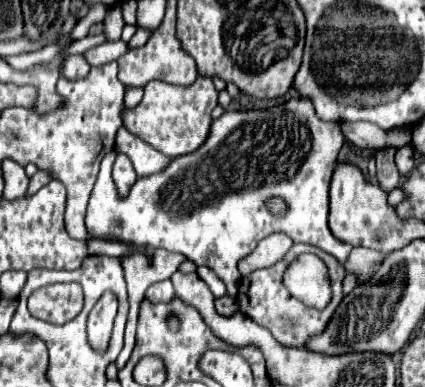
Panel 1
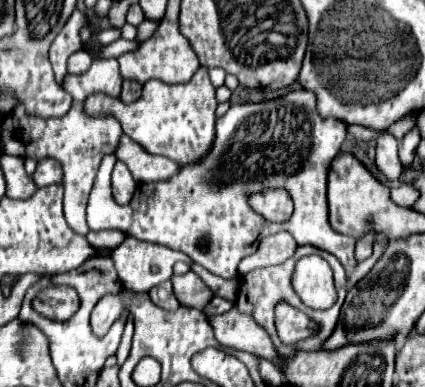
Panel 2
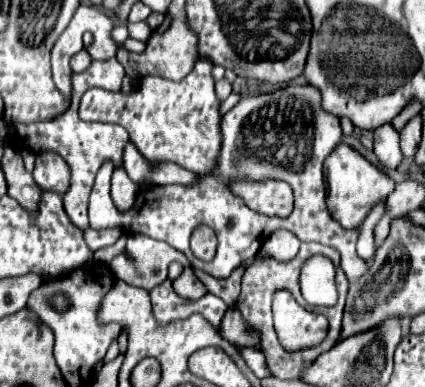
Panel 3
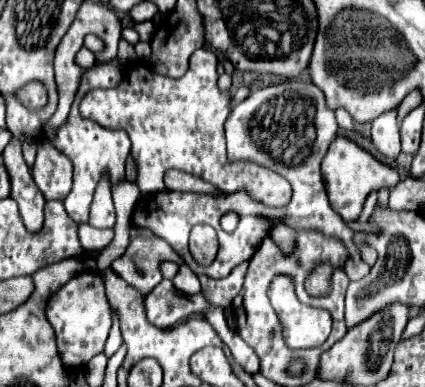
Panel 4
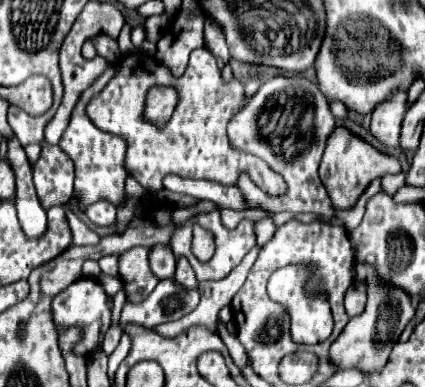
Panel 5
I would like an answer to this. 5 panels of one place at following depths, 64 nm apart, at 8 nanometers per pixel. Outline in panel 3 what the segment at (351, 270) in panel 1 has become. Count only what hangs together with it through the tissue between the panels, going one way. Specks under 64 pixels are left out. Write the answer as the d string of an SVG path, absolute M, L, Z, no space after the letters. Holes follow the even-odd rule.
M382 206L374 208L374 212L366 218L358 236L358 254L374 254L374 226L382 218Z

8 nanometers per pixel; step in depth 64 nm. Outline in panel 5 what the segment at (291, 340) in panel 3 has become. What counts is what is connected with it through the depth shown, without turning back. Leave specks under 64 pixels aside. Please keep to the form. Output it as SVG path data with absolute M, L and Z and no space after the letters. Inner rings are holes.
M286 266L276 270L268 280L268 296L282 304L290 316L290 336L296 344L320 344L332 334L332 312L328 300L324 296L308 298L304 294L306 286L306 270L300 266Z

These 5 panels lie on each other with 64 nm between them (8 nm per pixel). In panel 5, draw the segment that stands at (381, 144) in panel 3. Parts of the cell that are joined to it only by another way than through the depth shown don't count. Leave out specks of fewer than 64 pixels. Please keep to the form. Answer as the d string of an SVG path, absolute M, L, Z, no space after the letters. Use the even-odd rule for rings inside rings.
M394 90L392 96L372 112L370 132L388 148L400 146L400 124L406 114L406 92Z

